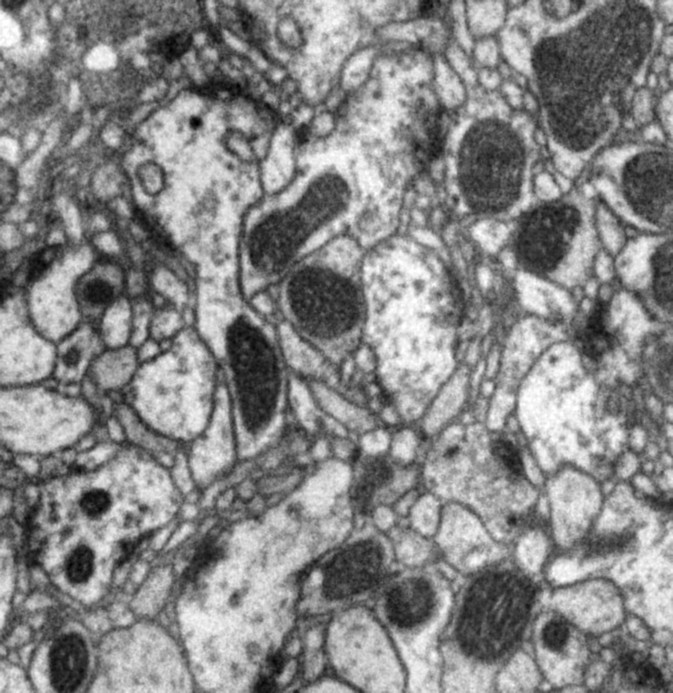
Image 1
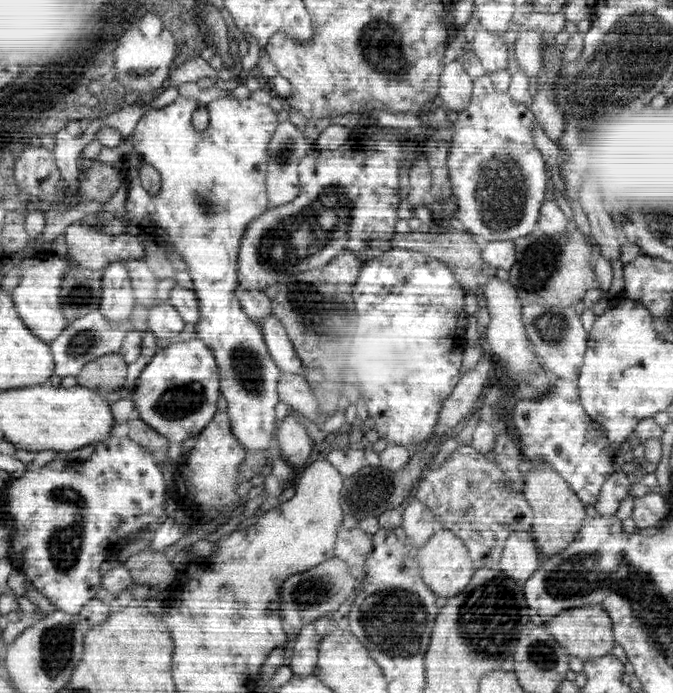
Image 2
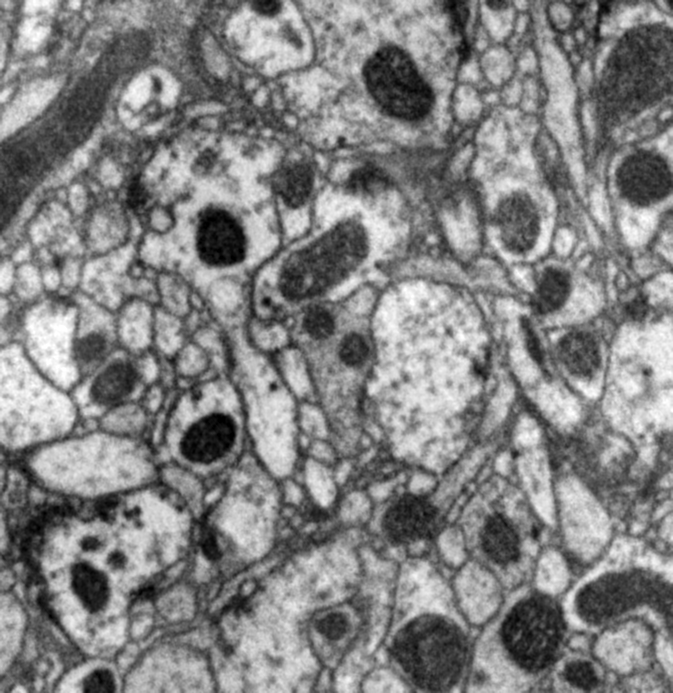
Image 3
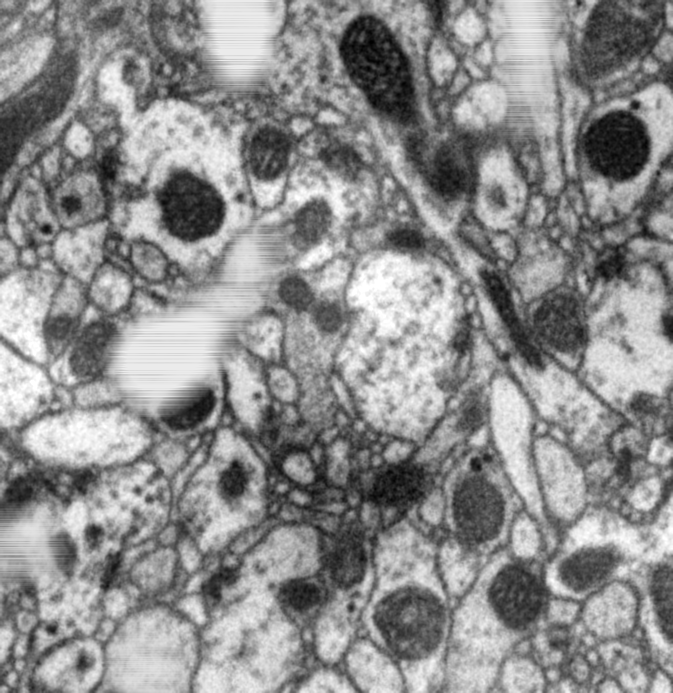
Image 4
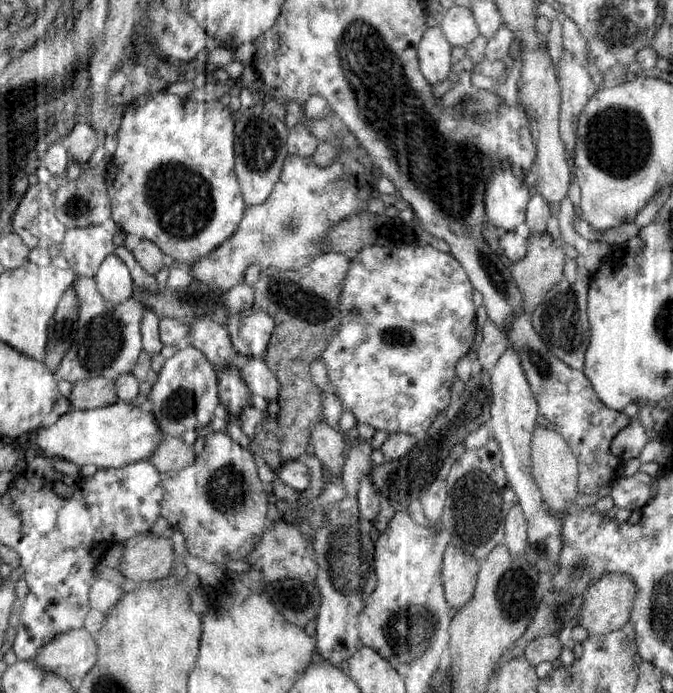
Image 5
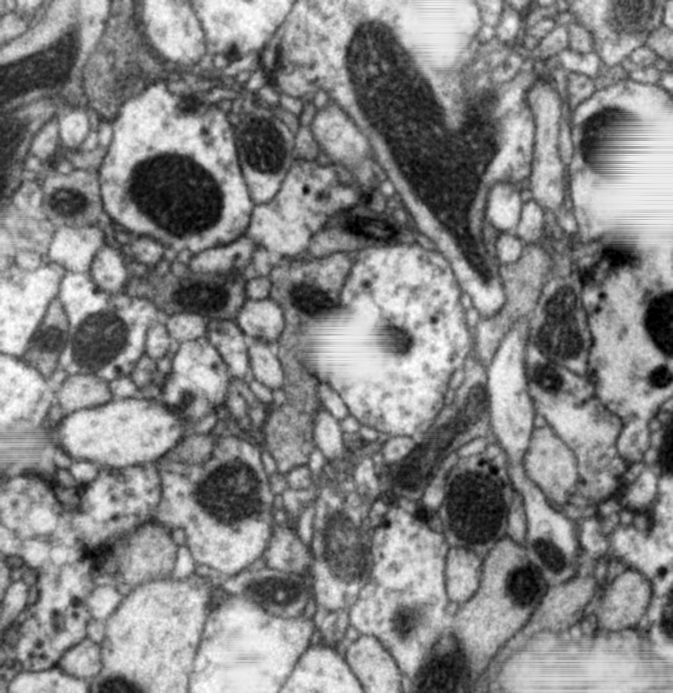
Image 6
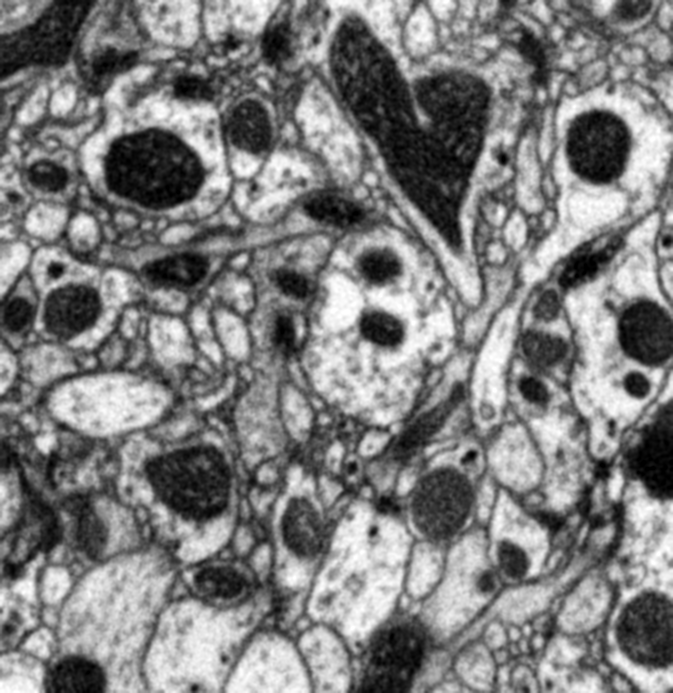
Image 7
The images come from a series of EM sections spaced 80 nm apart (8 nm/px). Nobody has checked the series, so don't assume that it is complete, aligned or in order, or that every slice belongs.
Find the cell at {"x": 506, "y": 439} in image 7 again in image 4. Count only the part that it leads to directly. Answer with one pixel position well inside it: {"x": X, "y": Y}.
{"x": 563, "y": 482}

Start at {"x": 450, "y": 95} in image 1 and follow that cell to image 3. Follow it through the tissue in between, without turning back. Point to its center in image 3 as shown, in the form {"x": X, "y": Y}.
{"x": 467, "y": 106}

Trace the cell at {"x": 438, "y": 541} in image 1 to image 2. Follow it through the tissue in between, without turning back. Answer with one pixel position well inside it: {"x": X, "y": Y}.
{"x": 445, "y": 566}

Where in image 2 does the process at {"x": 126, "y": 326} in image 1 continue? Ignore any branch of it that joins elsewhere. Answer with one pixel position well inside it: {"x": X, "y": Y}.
{"x": 119, "y": 298}

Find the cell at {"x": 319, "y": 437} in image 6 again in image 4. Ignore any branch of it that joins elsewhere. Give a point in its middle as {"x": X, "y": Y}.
{"x": 339, "y": 461}

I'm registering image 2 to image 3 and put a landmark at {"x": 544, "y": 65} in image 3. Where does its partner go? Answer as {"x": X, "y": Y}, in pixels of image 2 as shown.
{"x": 537, "y": 43}

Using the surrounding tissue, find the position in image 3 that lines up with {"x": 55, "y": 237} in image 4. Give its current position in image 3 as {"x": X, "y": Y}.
{"x": 80, "y": 262}

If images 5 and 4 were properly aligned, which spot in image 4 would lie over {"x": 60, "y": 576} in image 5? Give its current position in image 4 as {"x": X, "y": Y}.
{"x": 67, "y": 584}

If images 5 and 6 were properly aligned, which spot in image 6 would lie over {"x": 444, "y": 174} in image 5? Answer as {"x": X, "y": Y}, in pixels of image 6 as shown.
{"x": 443, "y": 172}

